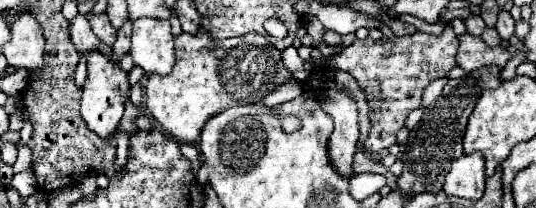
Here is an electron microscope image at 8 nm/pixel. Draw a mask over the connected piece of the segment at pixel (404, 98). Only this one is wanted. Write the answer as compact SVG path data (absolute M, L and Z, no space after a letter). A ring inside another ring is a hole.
M451 22L439 36L427 32L415 32L413 36L391 38L391 40L355 40L351 46L345 46L339 54L329 62L337 70L349 72L357 84L365 90L365 94L383 96L383 106L379 112L371 114L371 132L365 142L369 152L381 152L395 144L397 130L405 124L405 118L411 110L421 106L423 90L437 78L447 76L455 68L459 48L459 36L453 32Z

